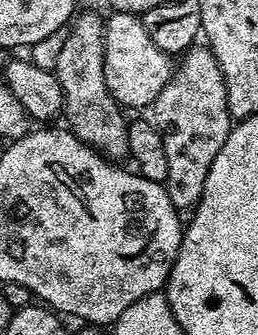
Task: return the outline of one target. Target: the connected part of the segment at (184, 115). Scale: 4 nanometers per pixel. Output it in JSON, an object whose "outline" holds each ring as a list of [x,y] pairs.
{"outline":[[[197,43],[179,58],[172,77],[158,91],[158,99],[150,107],[150,120],[158,135],[162,135],[162,147],[166,147],[166,188],[170,203],[178,211],[191,211],[200,202],[206,175],[210,175],[210,163],[222,151],[222,143],[226,143],[226,135],[234,124],[228,113],[226,83],[218,59],[214,59],[207,44]]]}

